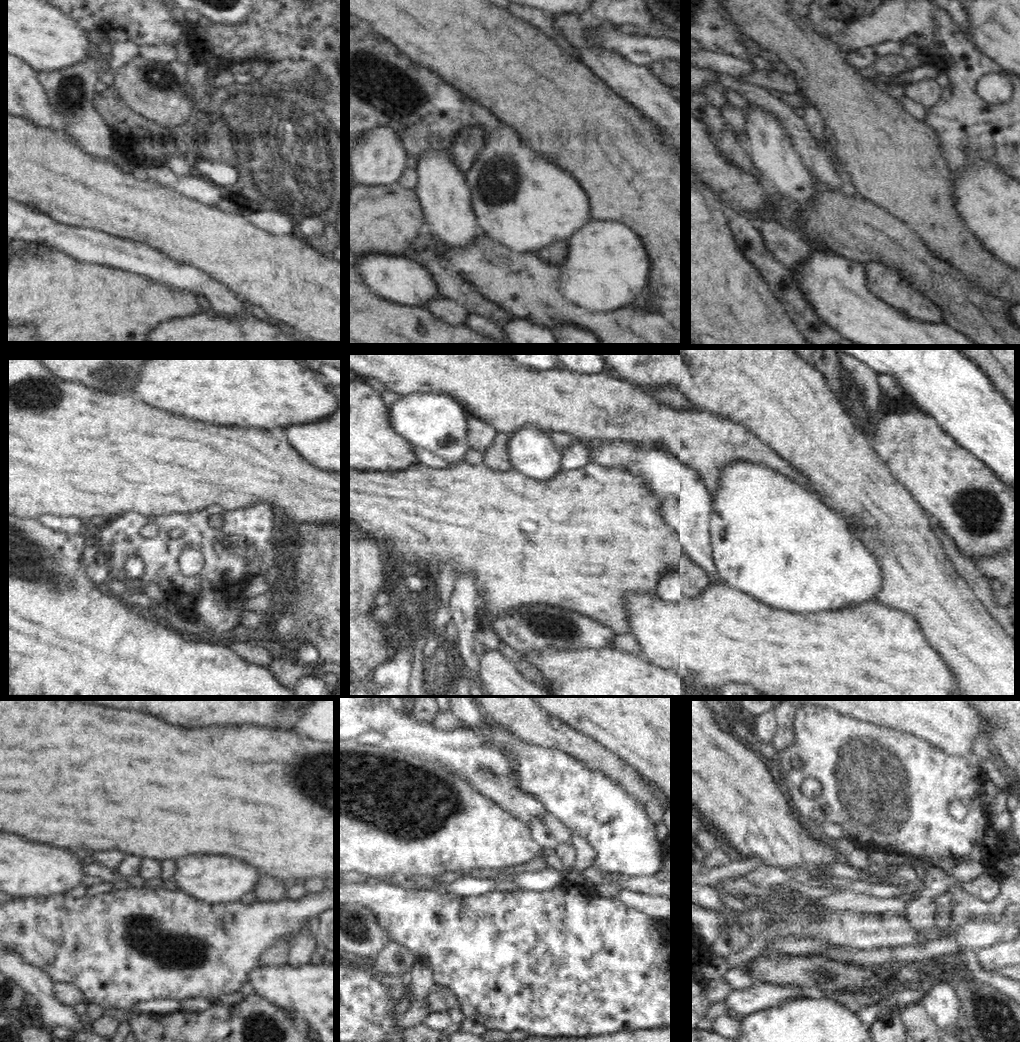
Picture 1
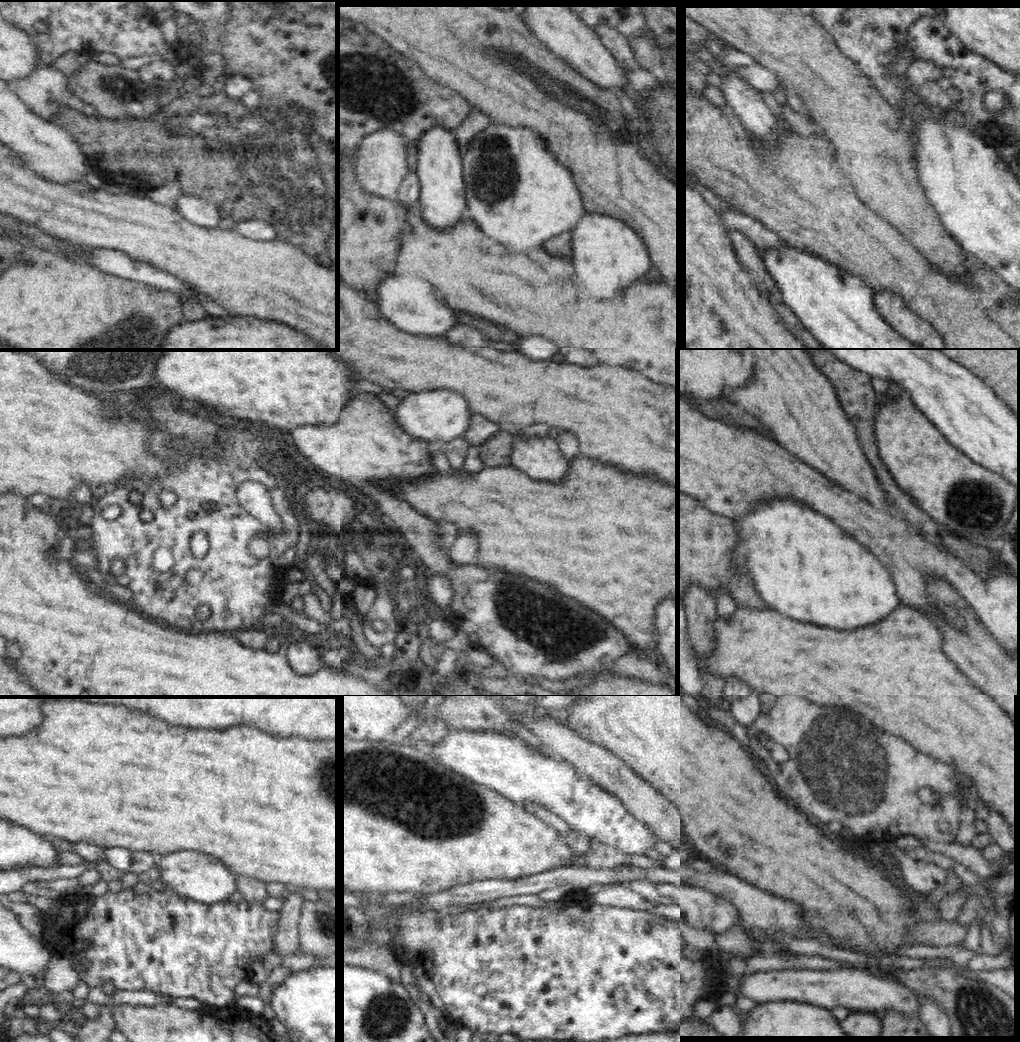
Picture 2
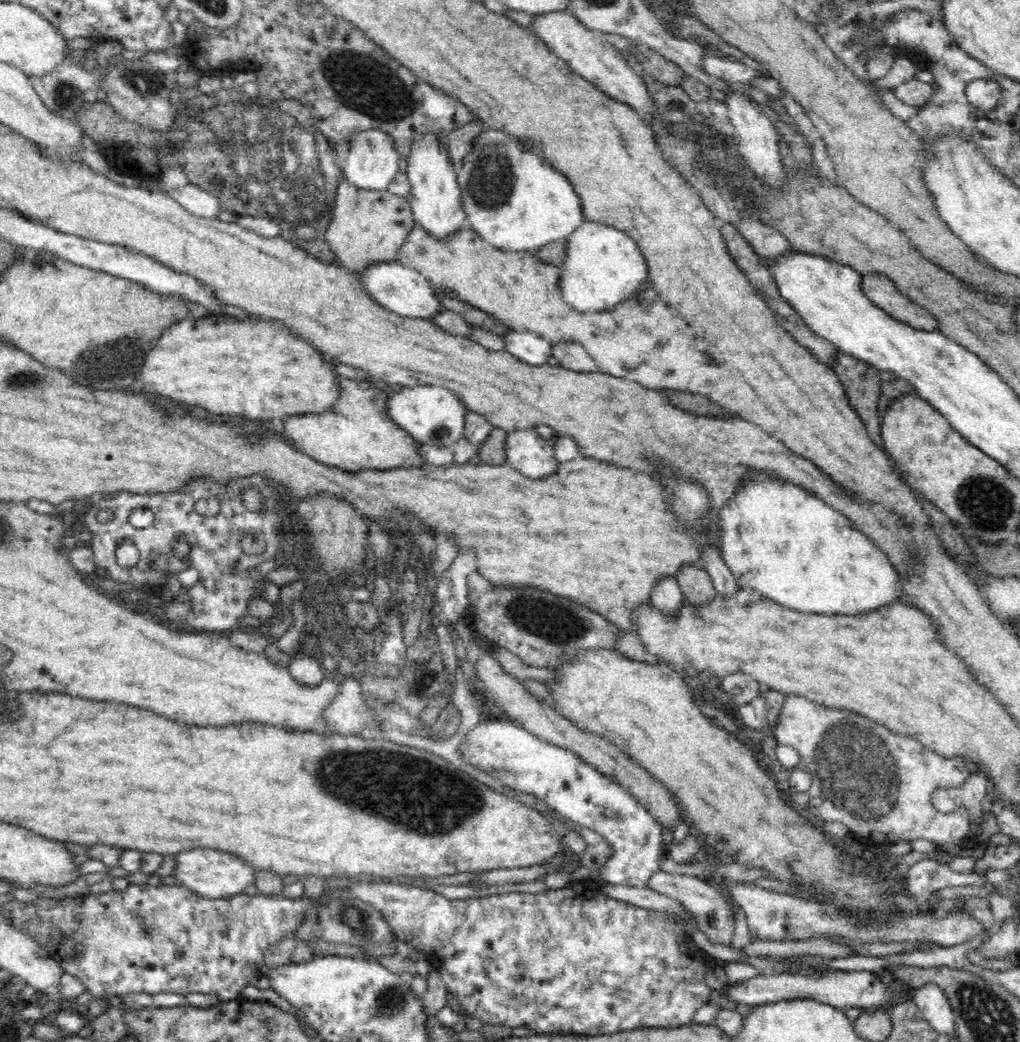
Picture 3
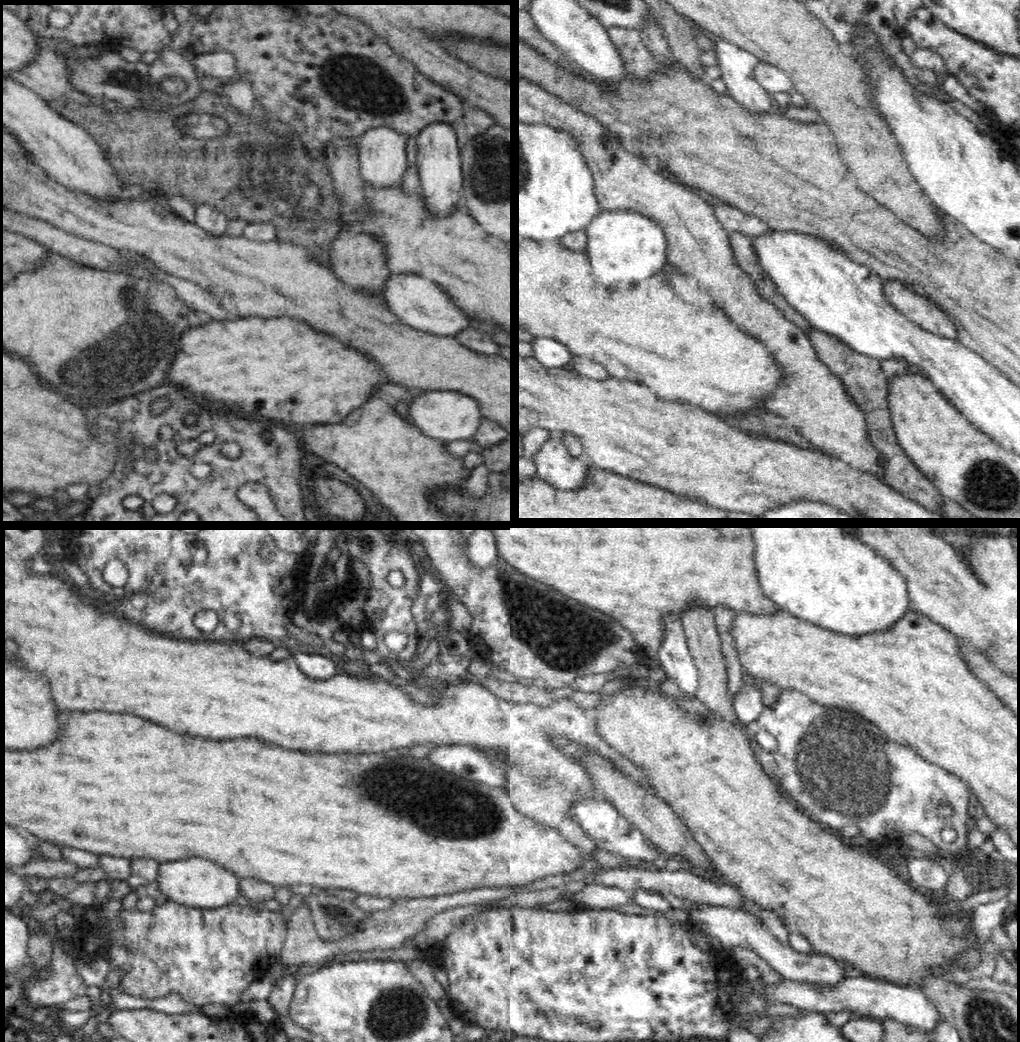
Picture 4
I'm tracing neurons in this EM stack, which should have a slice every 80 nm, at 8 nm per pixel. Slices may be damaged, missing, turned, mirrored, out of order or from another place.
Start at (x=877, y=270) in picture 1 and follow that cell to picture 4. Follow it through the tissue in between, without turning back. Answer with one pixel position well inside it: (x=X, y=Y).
(x=916, y=308)

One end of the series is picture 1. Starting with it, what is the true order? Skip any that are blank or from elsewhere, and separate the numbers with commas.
1, 3, 2, 4

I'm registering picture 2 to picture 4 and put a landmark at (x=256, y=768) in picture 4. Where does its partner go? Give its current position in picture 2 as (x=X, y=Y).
(x=244, y=761)

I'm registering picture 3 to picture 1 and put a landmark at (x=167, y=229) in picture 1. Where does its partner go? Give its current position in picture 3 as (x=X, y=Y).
(x=159, y=236)

